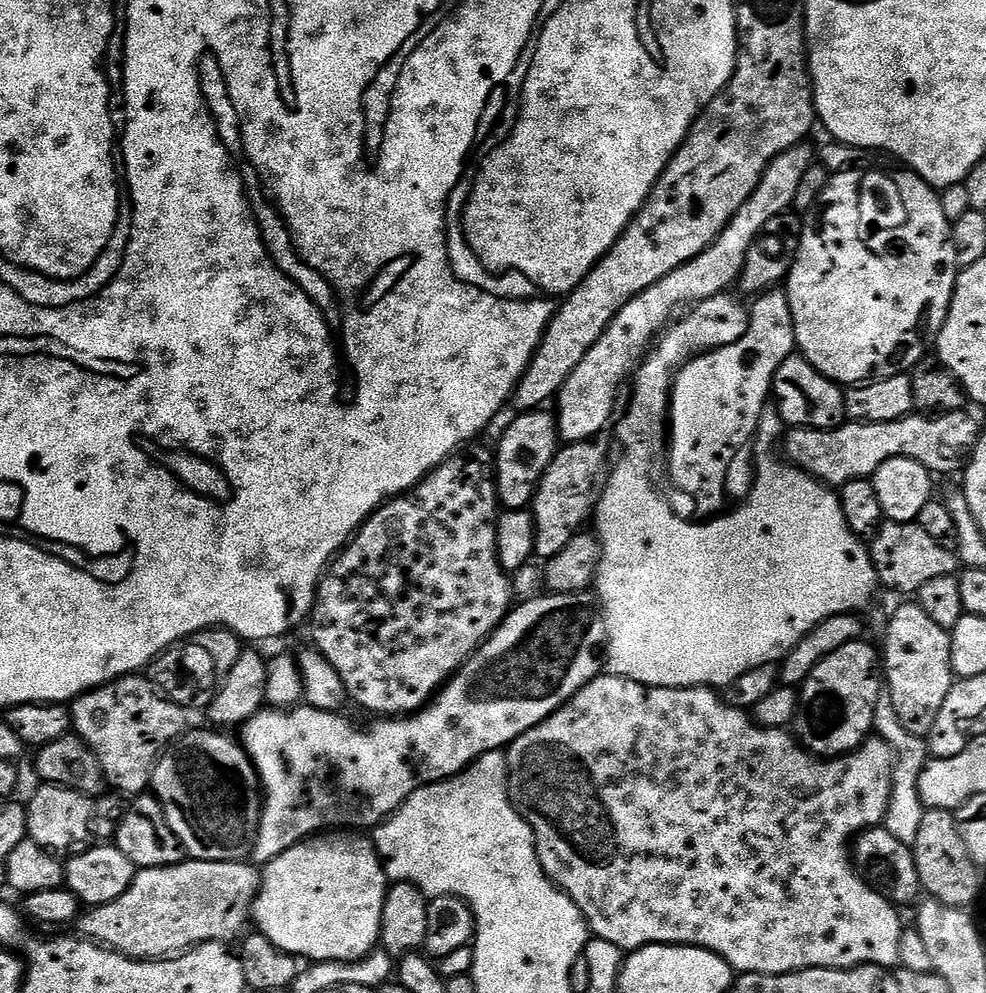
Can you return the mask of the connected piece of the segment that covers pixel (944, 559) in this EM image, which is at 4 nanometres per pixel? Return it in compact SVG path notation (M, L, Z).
M885 519L876 535L871 537L870 551L877 581L892 592L915 594L933 578L957 575L962 568L960 557L955 552L946 550L946 546L938 546L938 542L934 542L934 538L930 538L930 534L915 522L903 524Z

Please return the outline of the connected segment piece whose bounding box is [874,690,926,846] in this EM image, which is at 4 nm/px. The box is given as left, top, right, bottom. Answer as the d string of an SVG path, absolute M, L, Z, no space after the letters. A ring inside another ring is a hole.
M887 690L881 692L877 700L874 728L883 739L891 744L893 753L896 755L892 777L892 797L890 798L888 812L884 815L883 827L888 828L890 834L894 834L894 838L898 838L901 842L910 846L914 842L914 838L918 838L918 826L922 823L922 814L926 810L918 794L918 778L926 756L921 749L921 753L916 749L917 737L909 734L902 726L898 714L894 710L894 702Z

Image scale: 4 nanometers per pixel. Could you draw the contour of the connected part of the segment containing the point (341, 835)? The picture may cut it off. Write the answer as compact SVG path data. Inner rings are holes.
M329 830L290 846L290 850L263 865L260 893L252 903L251 914L260 933L270 938L274 946L308 962L363 960L373 951L380 939L382 910L390 881L384 874L384 862L375 843L364 836L367 835L356 830Z

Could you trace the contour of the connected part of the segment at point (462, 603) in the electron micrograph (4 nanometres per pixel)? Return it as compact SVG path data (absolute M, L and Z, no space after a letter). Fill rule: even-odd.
M449 458L440 464L433 472L429 472L424 476L413 488L408 492L402 492L399 496L393 496L391 500L384 501L365 522L359 530L352 536L351 540L340 549L338 555L333 559L332 563L328 565L328 569L324 571L324 576L320 580L320 585L316 587L316 604L312 608L312 615L310 617L310 625L312 624L312 640L315 651L321 652L322 655L329 660L334 666L334 670L338 670L338 678L342 678L342 682L348 691L349 701L354 705L361 704L368 712L376 712L372 714L379 714L384 718L399 718L409 714L415 714L444 687L448 677L455 676L457 670L463 666L469 658L470 650L475 650L488 639L488 635L493 632L499 624L502 623L504 617L508 615L510 609L514 604L514 597L512 594L512 582L509 573L505 572L500 564L500 559L496 557L496 518L498 515L498 497L496 495L496 482L493 473L480 460L456 460L457 458Z

